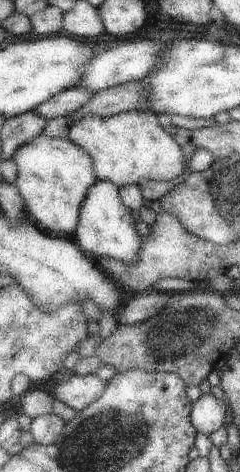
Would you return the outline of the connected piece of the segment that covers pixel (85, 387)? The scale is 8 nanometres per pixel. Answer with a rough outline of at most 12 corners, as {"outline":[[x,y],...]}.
{"outline":[[97,375],[60,378],[54,399],[75,411],[103,395],[107,382]]}

